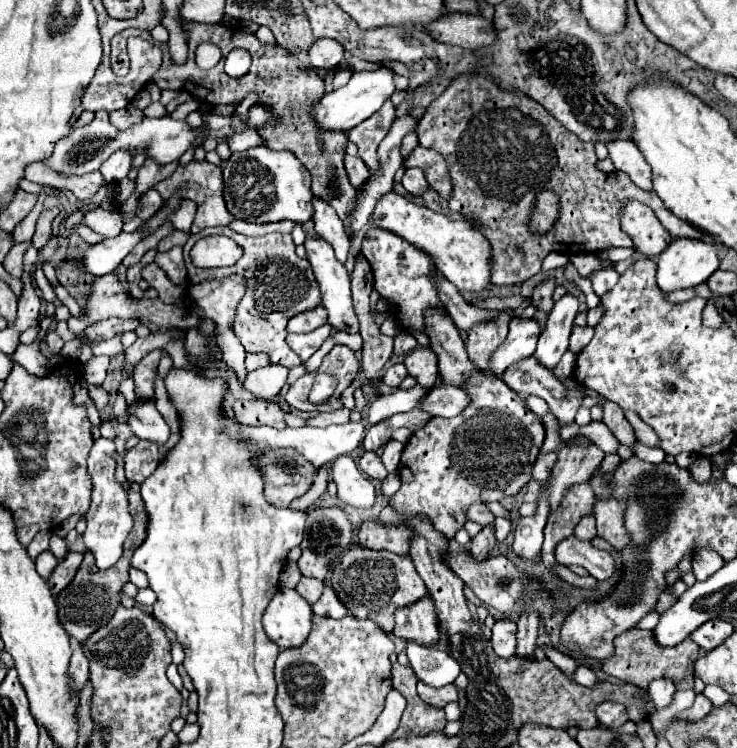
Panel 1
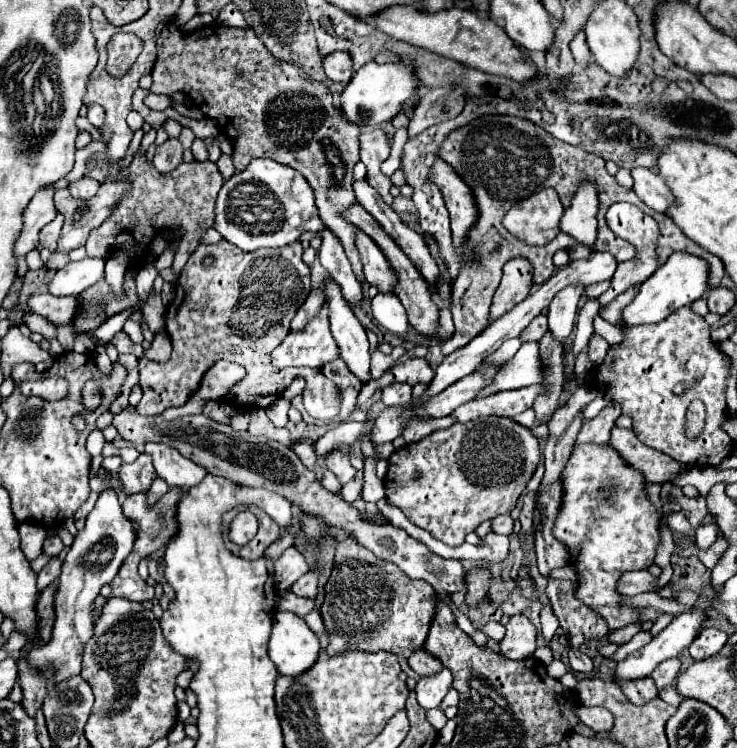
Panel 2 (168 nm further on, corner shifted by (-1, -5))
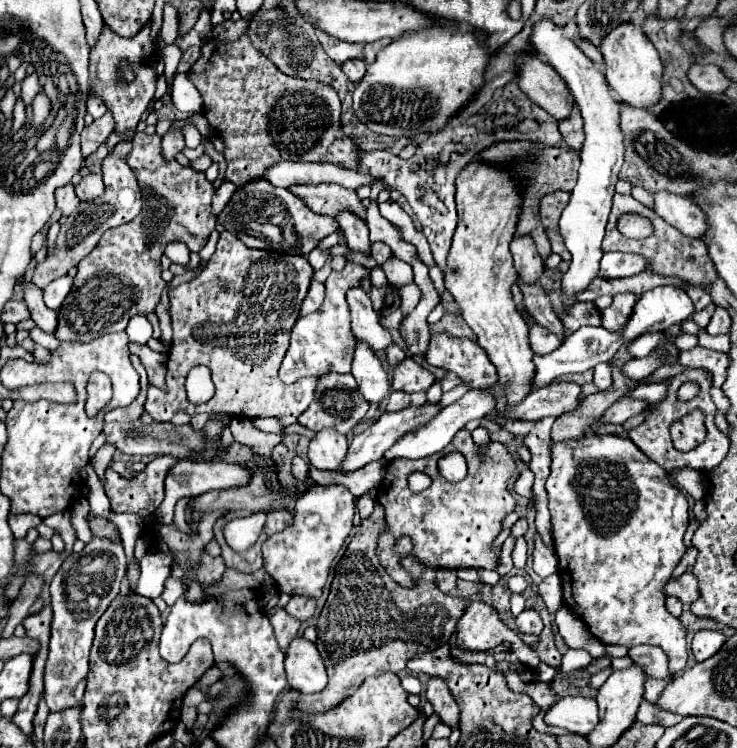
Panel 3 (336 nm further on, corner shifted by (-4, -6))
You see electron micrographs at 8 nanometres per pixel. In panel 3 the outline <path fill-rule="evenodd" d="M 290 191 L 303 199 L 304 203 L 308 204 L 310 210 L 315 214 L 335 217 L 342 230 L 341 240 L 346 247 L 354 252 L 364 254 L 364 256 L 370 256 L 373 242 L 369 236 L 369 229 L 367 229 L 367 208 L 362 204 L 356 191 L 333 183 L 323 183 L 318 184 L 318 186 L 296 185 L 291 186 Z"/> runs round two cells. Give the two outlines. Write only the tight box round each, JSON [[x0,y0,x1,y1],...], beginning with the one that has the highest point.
[[290,183,367,221],[335,210,372,256]]

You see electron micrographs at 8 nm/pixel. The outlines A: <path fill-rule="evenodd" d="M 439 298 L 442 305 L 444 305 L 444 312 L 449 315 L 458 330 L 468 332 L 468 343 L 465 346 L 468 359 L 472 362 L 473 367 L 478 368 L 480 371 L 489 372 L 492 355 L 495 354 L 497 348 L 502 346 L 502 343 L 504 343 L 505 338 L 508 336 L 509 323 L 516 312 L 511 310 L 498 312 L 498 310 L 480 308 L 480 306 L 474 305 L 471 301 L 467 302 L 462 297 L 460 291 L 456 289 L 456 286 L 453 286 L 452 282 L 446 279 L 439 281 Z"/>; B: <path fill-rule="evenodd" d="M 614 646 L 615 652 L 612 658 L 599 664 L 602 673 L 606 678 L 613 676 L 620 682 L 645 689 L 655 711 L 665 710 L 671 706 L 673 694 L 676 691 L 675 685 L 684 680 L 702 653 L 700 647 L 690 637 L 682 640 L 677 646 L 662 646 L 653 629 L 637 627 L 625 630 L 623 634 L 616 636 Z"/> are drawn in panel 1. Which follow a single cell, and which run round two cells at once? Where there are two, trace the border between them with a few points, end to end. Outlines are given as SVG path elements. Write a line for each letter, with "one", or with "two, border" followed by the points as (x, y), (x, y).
A: two, border (502, 312), (493, 320), (479, 322), (467, 331)
B: two, border (674, 685), (665, 678), (656, 678), (645, 689)

